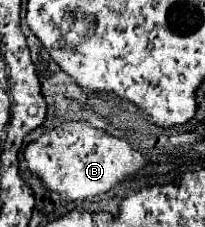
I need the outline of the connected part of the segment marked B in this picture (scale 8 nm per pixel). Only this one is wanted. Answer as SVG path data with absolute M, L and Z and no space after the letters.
M63 121L59 127L43 133L35 143L25 147L25 161L29 171L39 175L49 191L59 191L65 199L101 195L149 165L147 157L135 151L127 141L111 137L93 129L89 123L79 121Z

